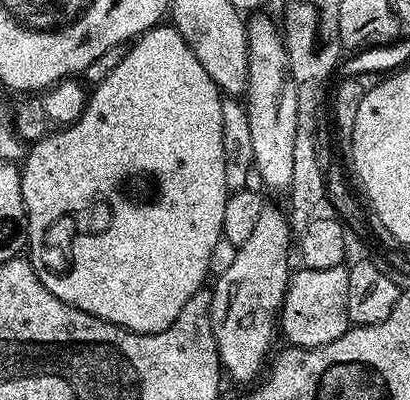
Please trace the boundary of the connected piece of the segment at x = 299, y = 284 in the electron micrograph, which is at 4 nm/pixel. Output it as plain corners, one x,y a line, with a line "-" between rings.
344,265
322,270
298,269
290,277
285,290
285,304
279,311
279,330
285,333
290,347
308,348
331,344
349,331
350,321
347,312
349,295
349,272

